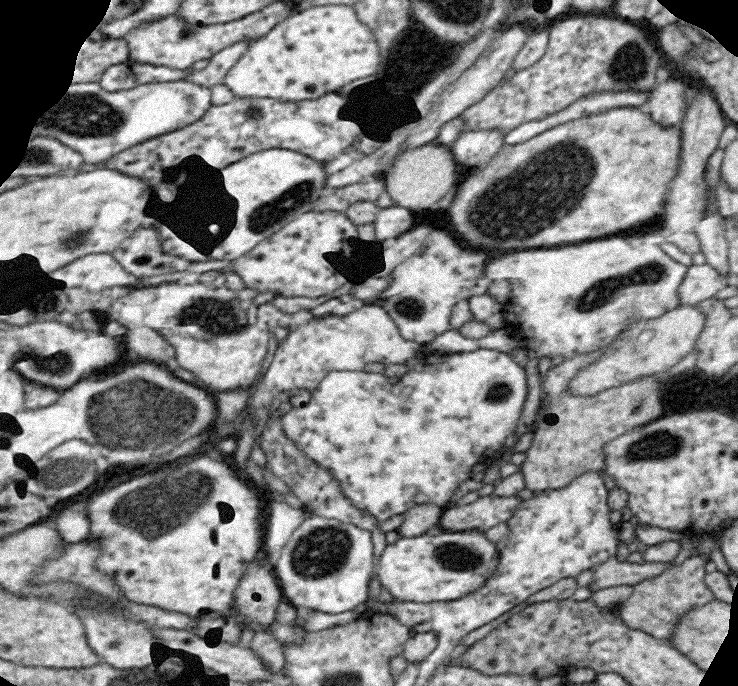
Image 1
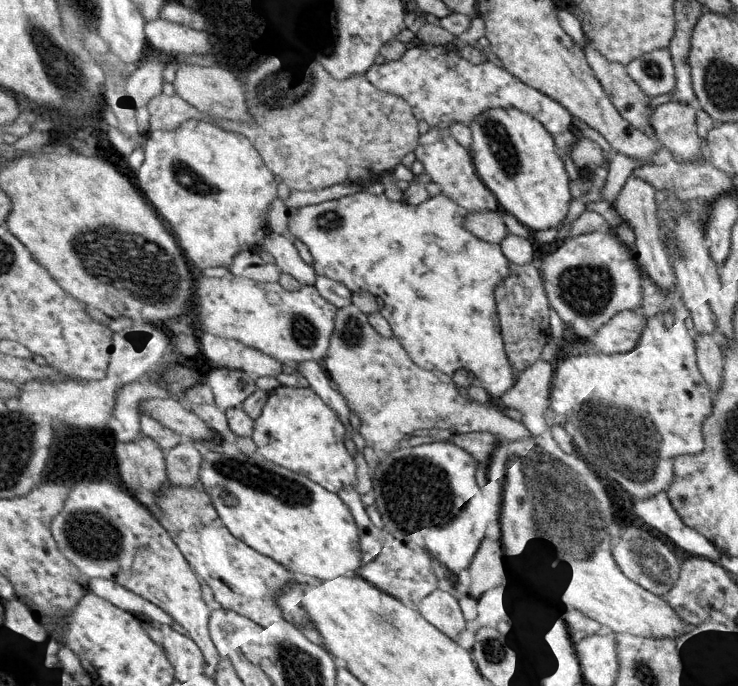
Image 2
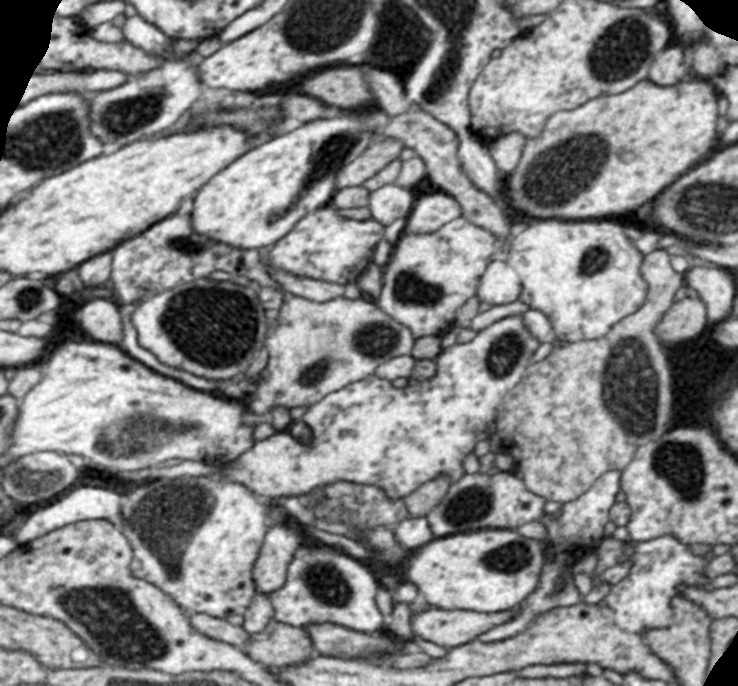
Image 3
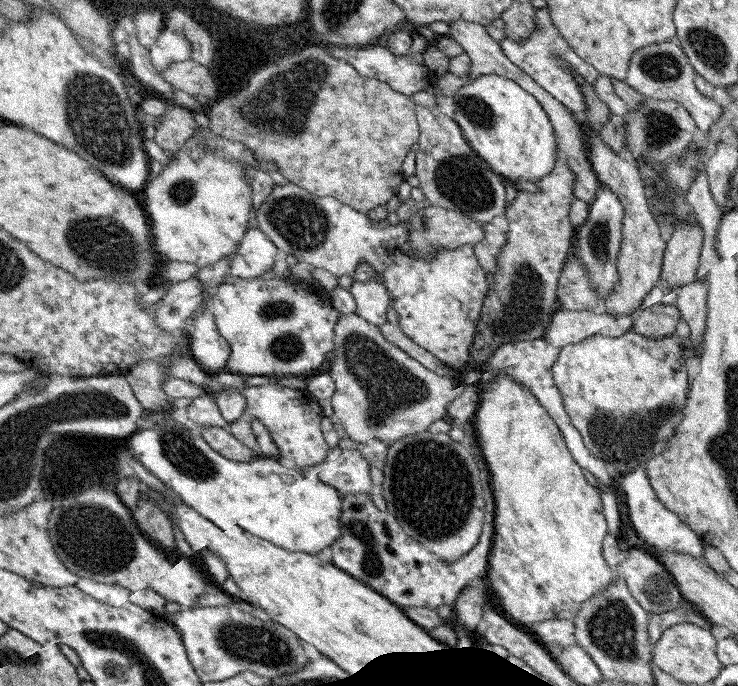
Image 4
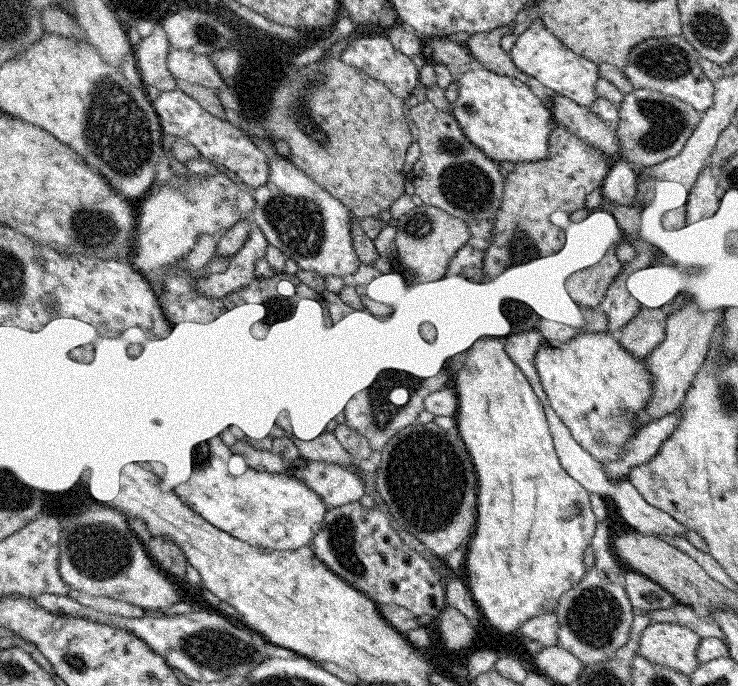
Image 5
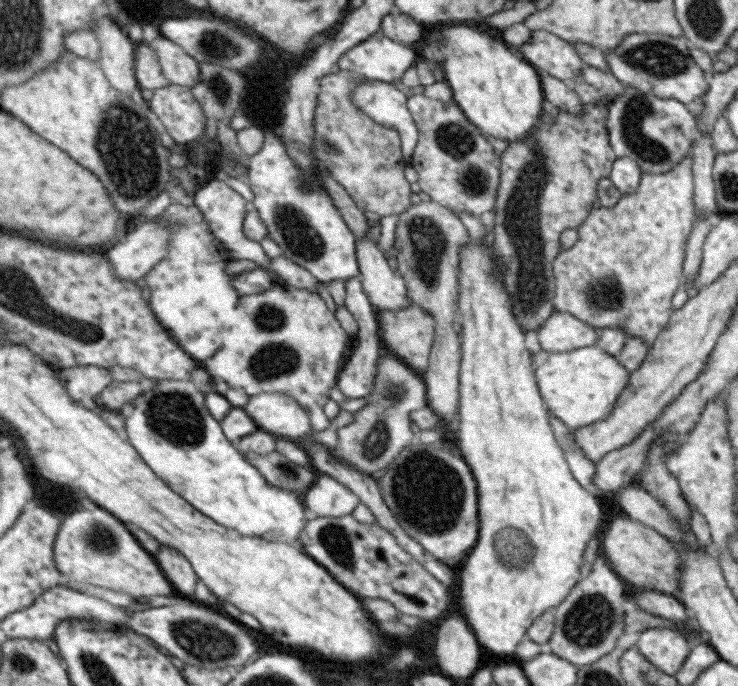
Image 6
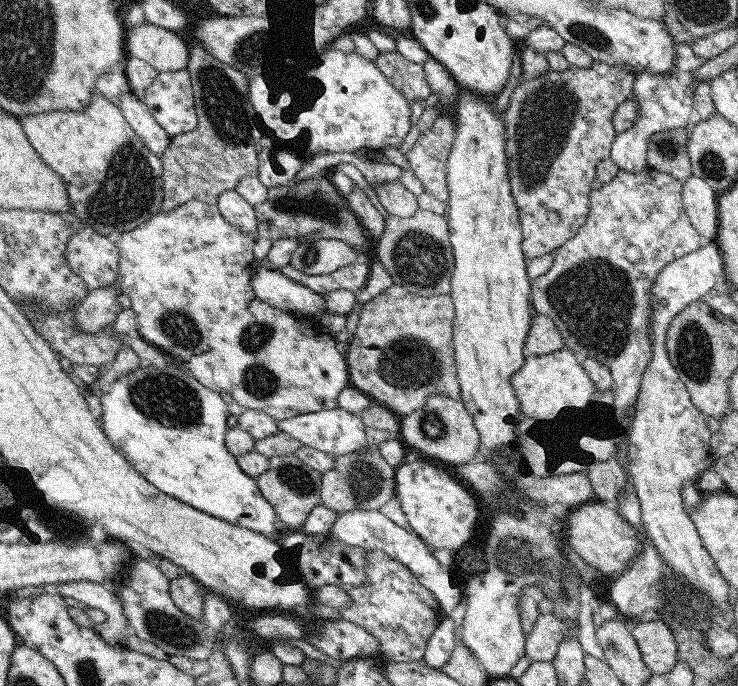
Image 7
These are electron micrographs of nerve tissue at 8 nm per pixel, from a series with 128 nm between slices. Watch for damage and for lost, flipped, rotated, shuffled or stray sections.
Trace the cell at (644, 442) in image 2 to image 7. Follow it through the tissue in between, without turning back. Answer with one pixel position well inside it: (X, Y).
(554, 387)

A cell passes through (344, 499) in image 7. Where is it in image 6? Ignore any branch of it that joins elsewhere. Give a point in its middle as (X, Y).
(380, 431)

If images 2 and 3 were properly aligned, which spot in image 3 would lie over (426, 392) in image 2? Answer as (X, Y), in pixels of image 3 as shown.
(301, 381)

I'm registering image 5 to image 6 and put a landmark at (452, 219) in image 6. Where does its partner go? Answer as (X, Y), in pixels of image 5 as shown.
(445, 223)

